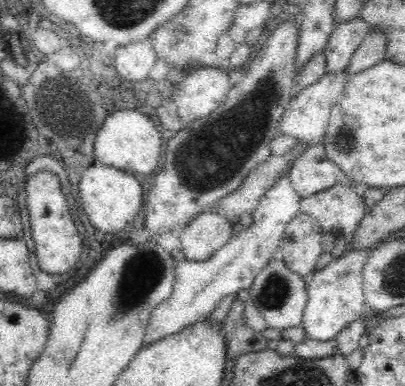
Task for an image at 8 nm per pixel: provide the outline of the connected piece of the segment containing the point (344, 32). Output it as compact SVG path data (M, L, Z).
M360 17L338 21L323 50L326 56L326 73L334 74L346 70L352 54L369 32L368 21Z

